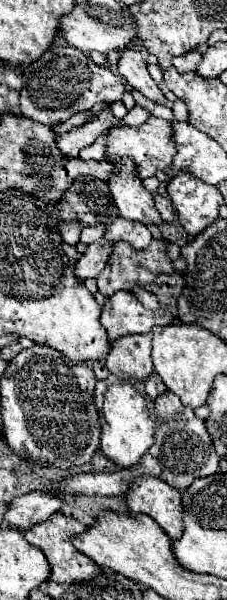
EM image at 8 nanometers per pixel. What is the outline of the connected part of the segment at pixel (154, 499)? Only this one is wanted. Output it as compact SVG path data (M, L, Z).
M141 477L127 491L131 515L149 515L175 541L183 535L181 493L157 477Z

